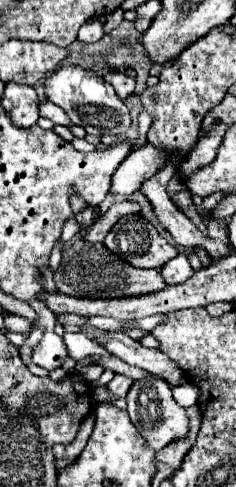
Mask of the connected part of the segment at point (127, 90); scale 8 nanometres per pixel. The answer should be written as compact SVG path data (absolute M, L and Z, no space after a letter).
M106 72L106 74L104 74L104 80L114 86L116 94L118 94L122 100L126 100L126 98L134 92L136 80L130 78L128 74L122 74L122 72Z

